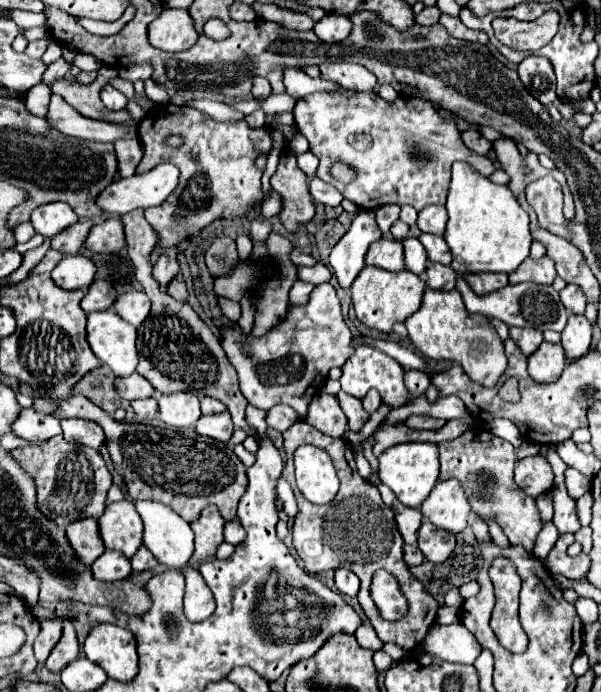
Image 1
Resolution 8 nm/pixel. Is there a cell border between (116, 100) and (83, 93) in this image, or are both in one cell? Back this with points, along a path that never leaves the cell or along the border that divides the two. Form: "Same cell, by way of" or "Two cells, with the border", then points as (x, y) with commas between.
Two cells, with the border (109, 84), (106, 84), (99, 93), (105, 109), (113, 111), (125, 109)

